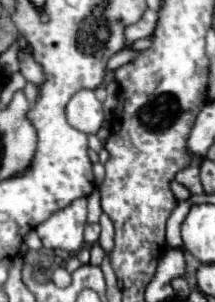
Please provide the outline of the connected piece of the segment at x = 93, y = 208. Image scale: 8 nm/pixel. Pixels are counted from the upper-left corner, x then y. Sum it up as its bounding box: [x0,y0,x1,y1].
[88,188,102,222]

